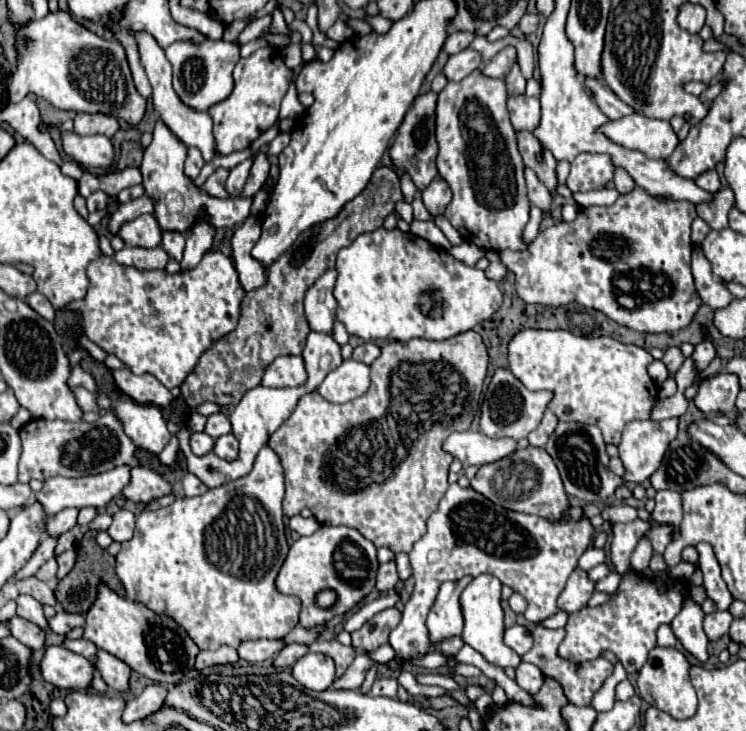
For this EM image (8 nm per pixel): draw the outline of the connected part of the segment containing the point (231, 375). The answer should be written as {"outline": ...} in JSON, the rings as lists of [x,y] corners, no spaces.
{"outline":[[[380,165],[372,173],[366,189],[348,201],[336,217],[304,231],[296,243],[270,265],[268,283],[244,295],[236,329],[216,339],[210,349],[202,353],[198,365],[180,385],[188,407],[196,407],[204,401],[236,405],[246,391],[260,385],[264,367],[272,363],[272,359],[280,355],[302,355],[306,337],[310,333],[310,325],[304,315],[304,293],[328,267],[334,267],[336,253],[342,247],[348,247],[356,235],[382,227],[386,215],[394,213],[396,203],[402,199],[404,195],[400,191],[398,173],[392,167]]]}

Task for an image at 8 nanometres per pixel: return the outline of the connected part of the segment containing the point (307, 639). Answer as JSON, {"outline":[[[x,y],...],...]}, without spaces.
{"outline":[[[296,625],[286,637],[284,643],[312,643],[316,641],[316,637],[322,633],[322,625],[314,627],[314,629],[304,629],[302,625]]]}

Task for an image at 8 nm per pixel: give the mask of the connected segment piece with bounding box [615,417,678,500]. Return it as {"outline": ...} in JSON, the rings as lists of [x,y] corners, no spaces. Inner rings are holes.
{"outline":[[[678,417],[672,419],[664,419],[664,421],[632,421],[628,423],[628,427],[624,427],[622,433],[622,441],[620,441],[620,459],[624,463],[624,483],[616,490],[615,495],[618,499],[627,499],[632,496],[631,492],[626,486],[626,483],[644,483],[646,479],[650,479],[650,475],[660,467],[662,457],[670,445],[670,441],[674,441],[678,435]]]}

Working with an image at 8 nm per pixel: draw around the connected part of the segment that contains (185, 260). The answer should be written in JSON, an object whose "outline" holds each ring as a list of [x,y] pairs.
{"outline":[[[200,219],[200,223],[196,223],[196,227],[192,227],[192,231],[186,237],[184,257],[180,261],[182,271],[190,271],[192,267],[196,267],[200,263],[204,253],[212,247],[214,233],[216,231],[212,231],[212,227],[208,227],[208,223],[204,223],[204,219]]]}

